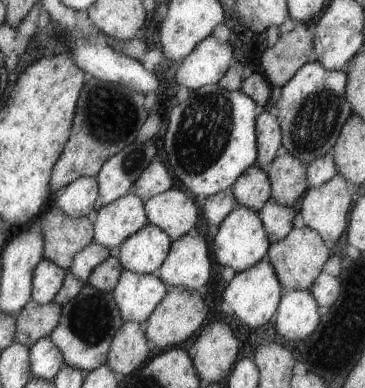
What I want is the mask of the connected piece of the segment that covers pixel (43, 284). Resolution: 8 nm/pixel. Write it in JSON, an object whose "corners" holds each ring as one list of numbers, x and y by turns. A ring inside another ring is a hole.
{"corners":[[44,258,34,270,34,293,31,301,48,304,55,300,66,282,67,269,57,265,55,261]]}

